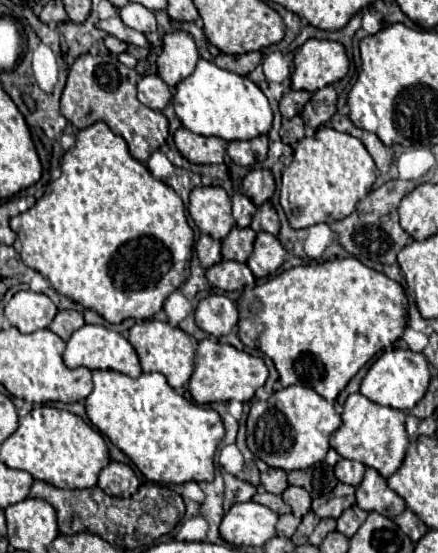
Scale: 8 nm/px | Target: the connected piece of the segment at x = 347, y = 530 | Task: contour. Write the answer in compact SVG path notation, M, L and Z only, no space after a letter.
M352 505L350 509L346 509L340 515L340 519L338 519L338 531L342 535L346 535L346 537L352 537L358 531L358 527L366 521L366 517L368 517L366 511L362 511L358 505Z

